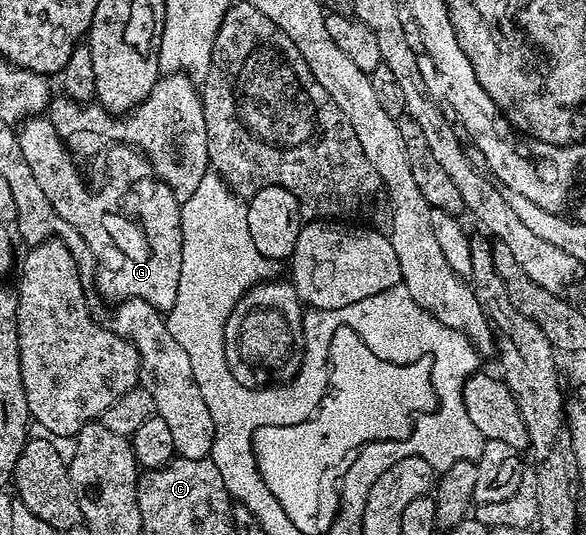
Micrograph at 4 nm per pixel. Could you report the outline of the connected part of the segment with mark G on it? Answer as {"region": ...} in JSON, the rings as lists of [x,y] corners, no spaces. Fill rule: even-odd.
{"region":[[[33,118],[23,121],[18,135],[22,156],[29,163],[30,170],[34,170],[38,186],[46,198],[50,198],[54,210],[58,210],[58,214],[62,214],[62,218],[66,218],[66,222],[70,222],[70,226],[74,226],[74,230],[86,238],[86,246],[90,246],[90,254],[94,254],[96,259],[94,275],[101,294],[112,300],[140,300],[136,302],[143,302],[160,314],[171,312],[178,298],[178,278],[182,274],[181,201],[176,200],[170,186],[166,186],[166,182],[156,176],[152,163],[131,146],[113,147],[116,149],[108,156],[108,181],[97,192],[88,192],[76,169],[77,161],[62,137],[56,133],[51,120]]]}

